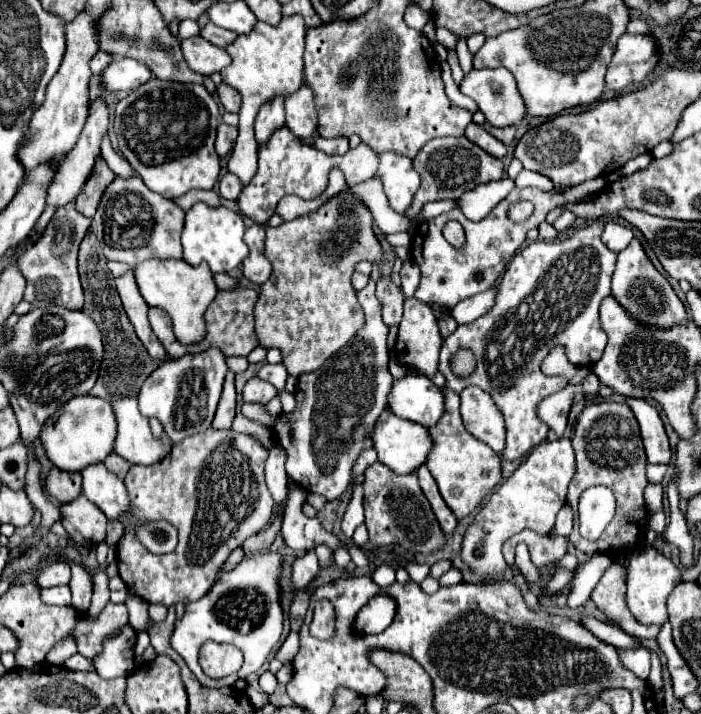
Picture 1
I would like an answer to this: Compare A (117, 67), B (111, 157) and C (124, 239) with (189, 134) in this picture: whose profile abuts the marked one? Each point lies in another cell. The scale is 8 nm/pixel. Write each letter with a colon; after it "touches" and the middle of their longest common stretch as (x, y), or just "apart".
A: touches (138, 86)
B: touches (127, 161)
C: touches (150, 188)

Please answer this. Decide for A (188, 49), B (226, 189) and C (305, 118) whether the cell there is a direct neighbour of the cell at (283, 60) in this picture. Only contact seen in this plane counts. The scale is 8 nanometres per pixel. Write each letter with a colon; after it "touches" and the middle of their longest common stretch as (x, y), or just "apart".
A: touches (230, 59)
B: touches (237, 176)
C: touches (295, 90)

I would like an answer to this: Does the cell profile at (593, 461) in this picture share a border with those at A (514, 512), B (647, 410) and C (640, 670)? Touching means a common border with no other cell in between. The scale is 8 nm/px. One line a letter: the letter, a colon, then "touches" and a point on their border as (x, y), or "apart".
A: touches (575, 469)
B: touches (639, 430)
C: apart

